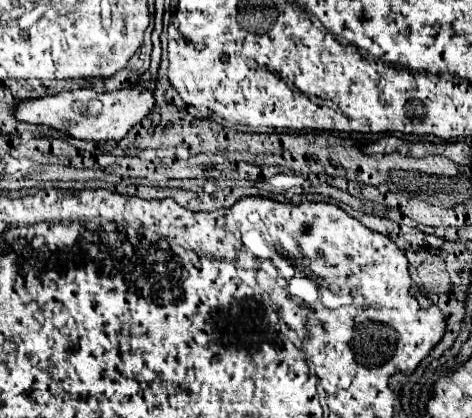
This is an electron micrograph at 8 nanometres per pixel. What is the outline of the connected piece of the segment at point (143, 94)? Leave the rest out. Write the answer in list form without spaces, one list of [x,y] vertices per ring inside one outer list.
[[[154,32],[152,36],[154,50],[152,50],[152,64],[150,72],[138,78],[136,84],[114,90],[114,92],[94,92],[90,88],[72,90],[72,92],[58,92],[44,98],[34,98],[20,102],[16,108],[16,118],[30,124],[46,124],[58,130],[66,130],[74,138],[82,140],[94,140],[94,142],[106,142],[106,140],[120,140],[136,122],[140,122],[152,108],[154,108],[154,80],[156,70],[160,64],[160,38]]]

